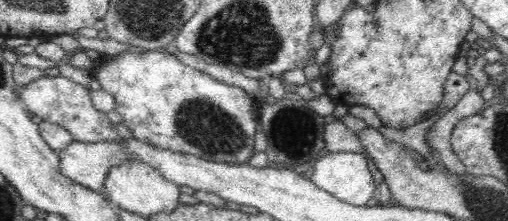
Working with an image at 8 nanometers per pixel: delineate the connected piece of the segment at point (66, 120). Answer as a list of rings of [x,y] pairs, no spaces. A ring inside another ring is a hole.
[[[61,75],[53,78],[44,76],[18,88],[18,96],[25,104],[26,110],[32,115],[40,116],[43,121],[67,128],[74,136],[74,141],[84,143],[120,142],[122,138],[113,127],[114,124],[108,119],[107,113],[98,112],[94,108],[89,92],[89,88]]]

